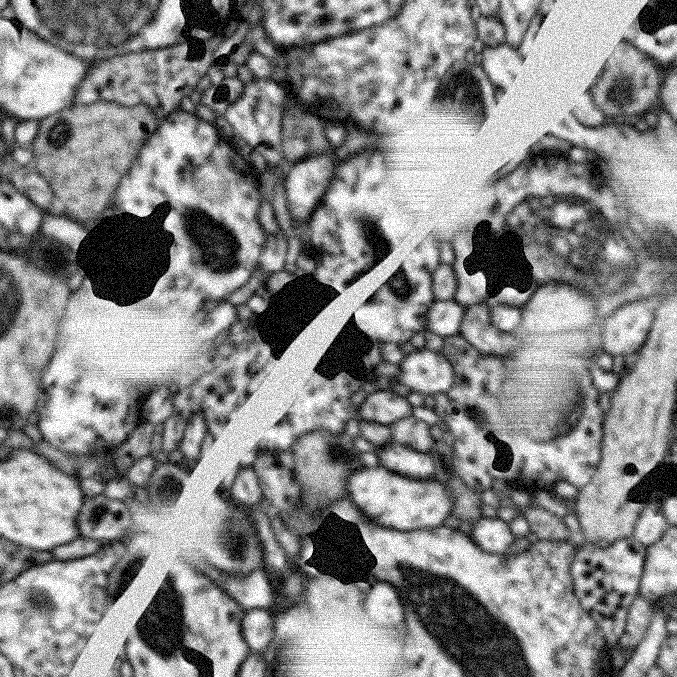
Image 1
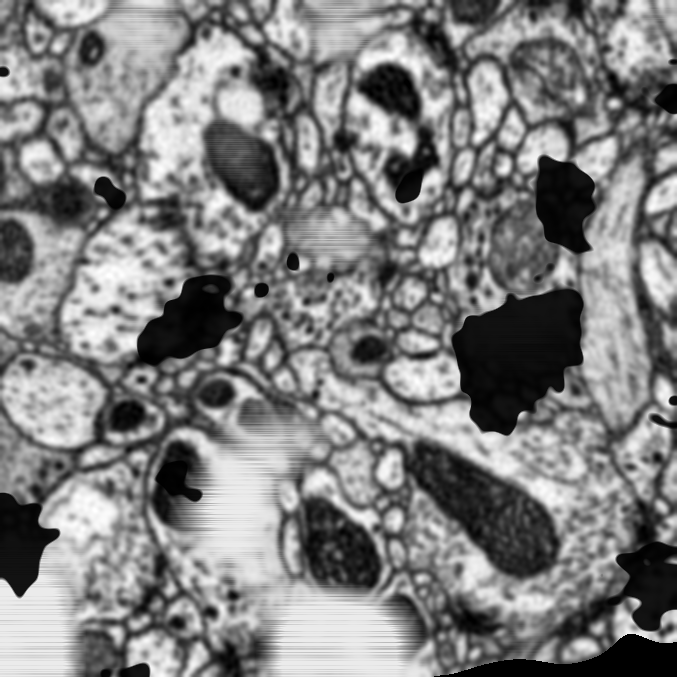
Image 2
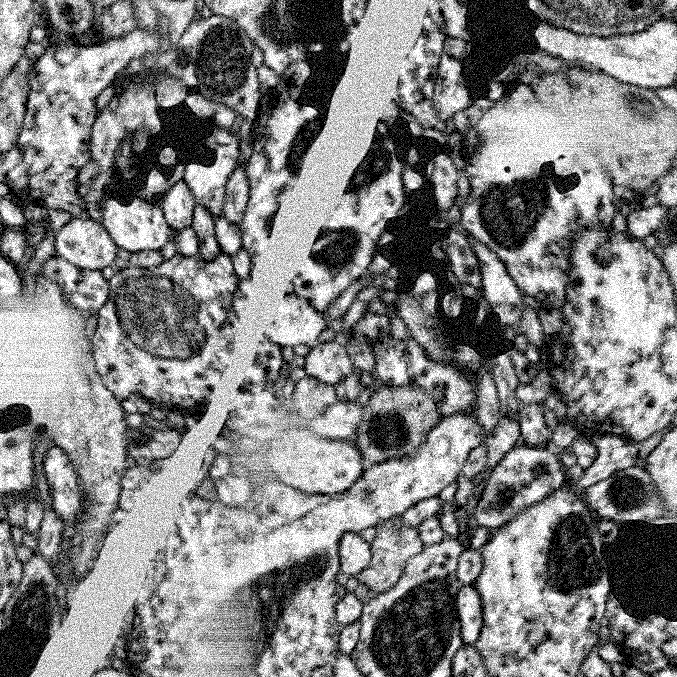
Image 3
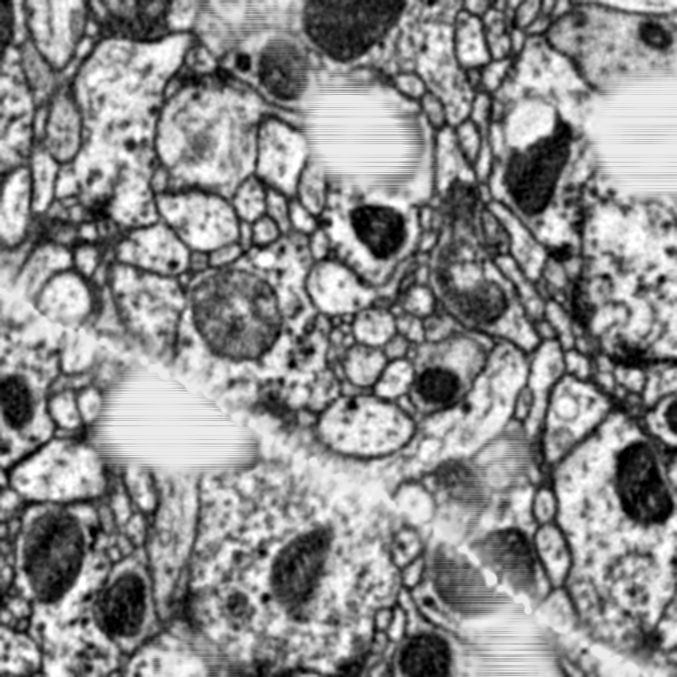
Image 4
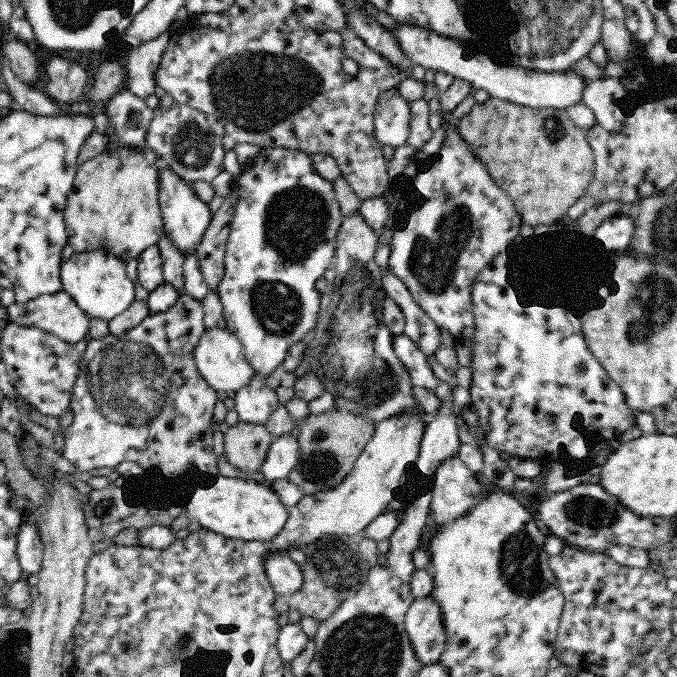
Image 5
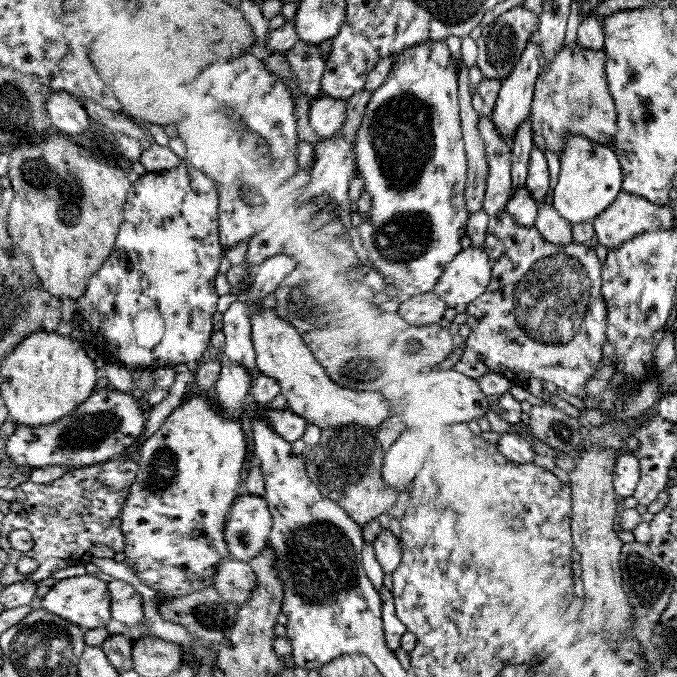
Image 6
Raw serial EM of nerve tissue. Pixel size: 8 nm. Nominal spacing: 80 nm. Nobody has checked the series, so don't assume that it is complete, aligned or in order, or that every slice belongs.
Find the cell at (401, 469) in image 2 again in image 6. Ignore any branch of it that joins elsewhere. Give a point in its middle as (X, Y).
(403, 461)

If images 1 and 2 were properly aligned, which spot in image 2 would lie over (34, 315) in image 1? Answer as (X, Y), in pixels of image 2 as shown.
(50, 263)

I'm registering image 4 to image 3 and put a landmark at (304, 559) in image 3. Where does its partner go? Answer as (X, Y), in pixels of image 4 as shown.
(356, 502)

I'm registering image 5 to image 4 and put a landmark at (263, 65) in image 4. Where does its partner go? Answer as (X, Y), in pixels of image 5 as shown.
(171, 137)

